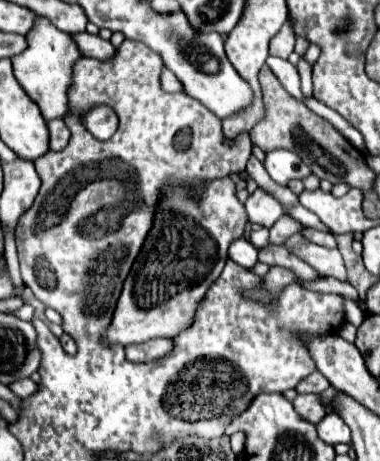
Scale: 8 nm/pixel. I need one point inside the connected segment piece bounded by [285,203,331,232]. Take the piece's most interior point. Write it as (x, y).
(298, 212)

